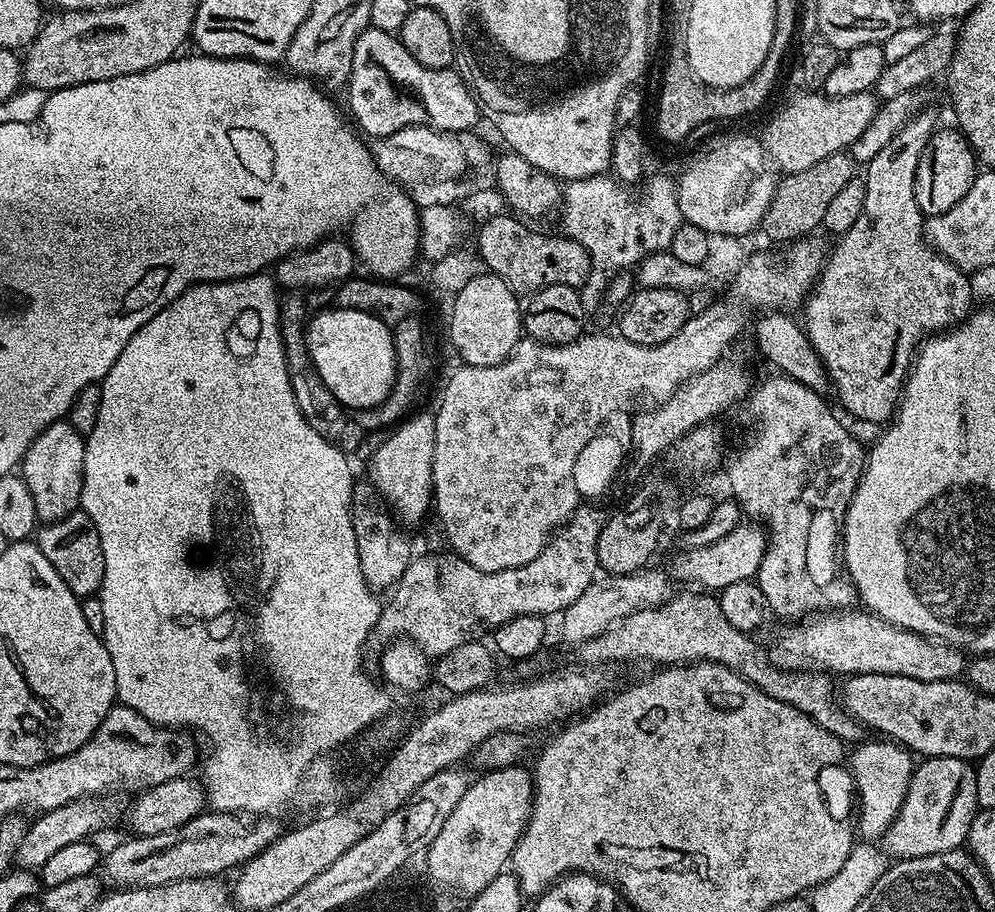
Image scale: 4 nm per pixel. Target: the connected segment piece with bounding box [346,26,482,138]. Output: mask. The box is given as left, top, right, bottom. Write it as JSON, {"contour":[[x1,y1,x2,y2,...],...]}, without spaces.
{"contour":[[369,26,356,39,352,55,352,73,348,76,346,93,348,92,347,111,350,116,352,111,353,116,351,119,361,129,364,127,370,137,380,137,380,116,372,116,372,112,376,112,380,104,388,108,388,100,396,96,392,88,384,88,384,80,388,80,388,72,392,72,392,80,400,80,400,84,404,84,404,92,416,92,416,96,424,96,424,116,432,120,429,127,440,131,462,132,476,128,476,119,481,119,482,109,459,71,451,67,430,69,420,65,393,33]]}

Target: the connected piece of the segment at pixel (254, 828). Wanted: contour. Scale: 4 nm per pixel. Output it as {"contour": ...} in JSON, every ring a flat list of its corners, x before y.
{"contour":[[205,810,178,830,157,836,131,838,125,844,118,845,109,856,107,853,103,857,102,876,107,883,109,880,112,886,120,890,157,888,172,884,175,880,193,880,203,876,220,878,225,875,223,872,231,873,239,869,279,839,282,835,280,823,276,818,256,818,249,822,235,812]]}

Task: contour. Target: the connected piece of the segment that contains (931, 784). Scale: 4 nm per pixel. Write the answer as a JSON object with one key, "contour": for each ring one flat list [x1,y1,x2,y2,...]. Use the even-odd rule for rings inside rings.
{"contour":[[929,756,915,765,906,798,882,840,892,844,891,855,901,860,949,852,967,841,977,811,975,767,967,760]]}

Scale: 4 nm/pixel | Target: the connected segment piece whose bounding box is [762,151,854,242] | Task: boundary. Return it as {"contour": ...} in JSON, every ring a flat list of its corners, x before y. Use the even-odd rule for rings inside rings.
{"contour":[[847,151,836,152,830,158,822,158,822,162,814,162,806,170,789,172,777,183,776,193,764,215,762,232,772,240,795,242,807,237,817,227,823,225,826,210,830,201,854,178,854,161]]}

